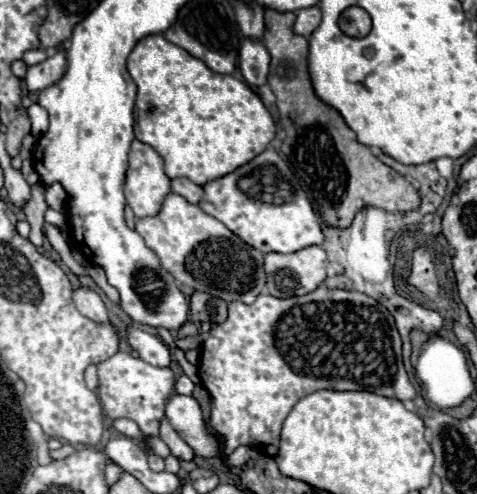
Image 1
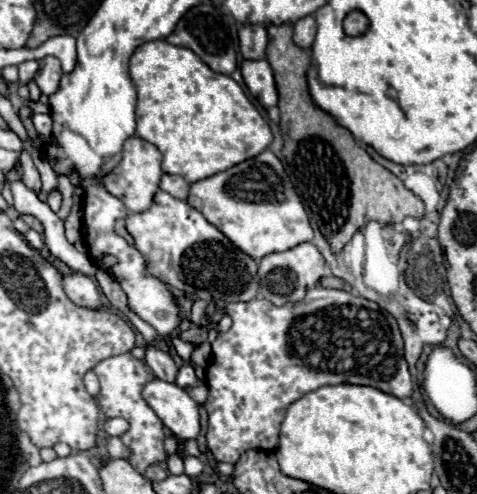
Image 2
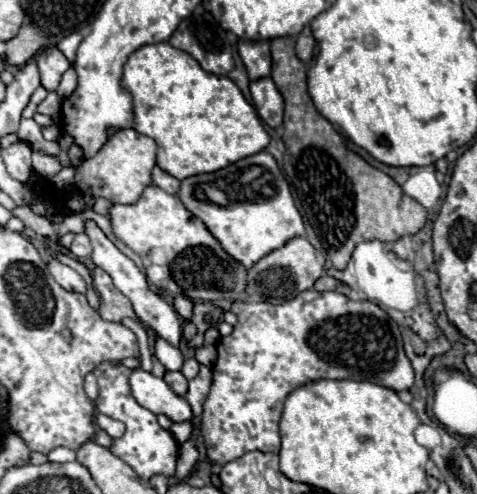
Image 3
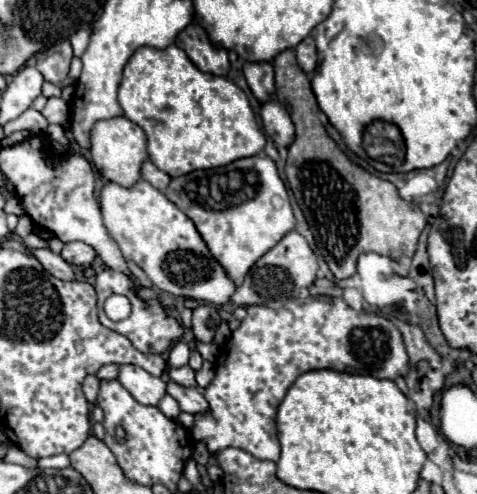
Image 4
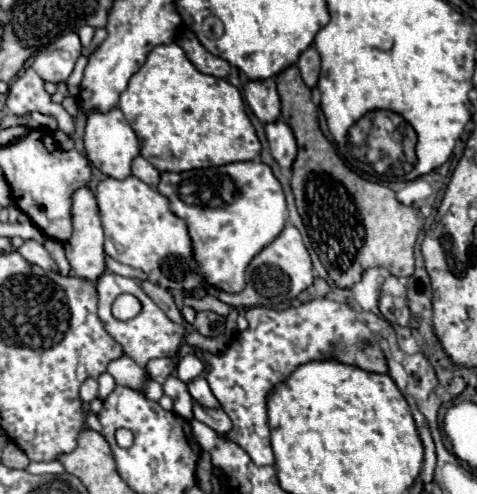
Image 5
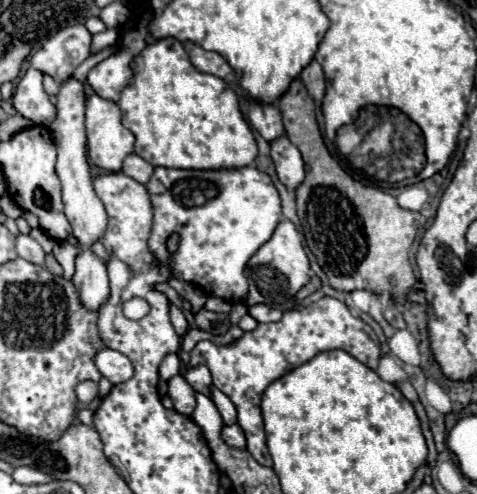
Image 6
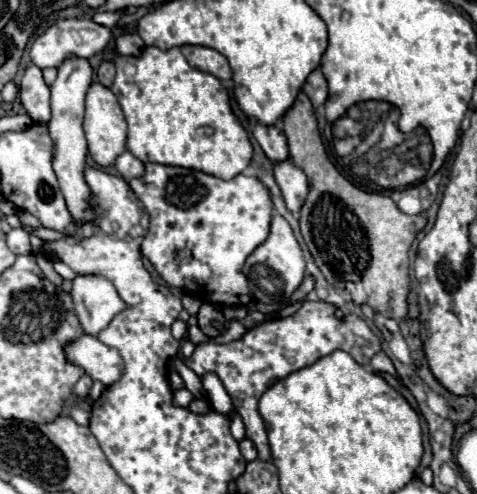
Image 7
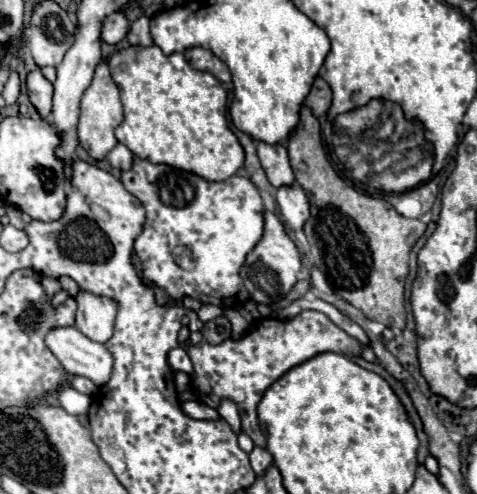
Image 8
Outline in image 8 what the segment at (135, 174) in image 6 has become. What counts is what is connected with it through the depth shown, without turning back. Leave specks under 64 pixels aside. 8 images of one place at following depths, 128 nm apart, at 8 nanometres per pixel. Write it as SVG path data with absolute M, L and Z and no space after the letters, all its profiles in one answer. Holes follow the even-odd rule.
M116 144L116 146L108 152L106 160L108 160L108 162L112 164L112 168L116 168L116 170L128 170L128 168L132 166L132 152L130 152L124 144Z

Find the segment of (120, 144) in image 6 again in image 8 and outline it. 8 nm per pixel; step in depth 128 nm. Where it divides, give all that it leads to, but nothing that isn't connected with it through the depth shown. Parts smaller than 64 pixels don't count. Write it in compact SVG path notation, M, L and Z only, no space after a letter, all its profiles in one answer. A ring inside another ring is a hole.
M102 58L102 62L96 68L94 80L88 86L88 90L82 96L80 102L80 120L78 120L78 142L80 146L94 158L94 160L102 160L116 144L116 136L114 136L114 128L122 122L122 106L120 106L120 94L118 88L110 76L110 68L108 68L108 58Z

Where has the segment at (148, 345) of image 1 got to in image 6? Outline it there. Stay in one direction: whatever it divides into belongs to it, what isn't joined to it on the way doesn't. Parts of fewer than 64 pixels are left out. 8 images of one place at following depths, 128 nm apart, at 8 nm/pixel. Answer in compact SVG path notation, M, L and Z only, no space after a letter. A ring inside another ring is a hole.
M238 424L234 426L224 426L222 428L222 440L230 446L230 448L238 448L238 450L246 450L246 440L244 440L244 432Z

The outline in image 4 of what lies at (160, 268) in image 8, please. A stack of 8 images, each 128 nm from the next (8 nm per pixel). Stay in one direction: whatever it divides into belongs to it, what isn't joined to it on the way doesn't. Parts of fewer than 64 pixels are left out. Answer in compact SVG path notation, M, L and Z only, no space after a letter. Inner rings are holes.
M264 154L172 178L164 196L194 222L212 252L212 258L224 268L226 276L236 286L242 284L252 264L278 244L286 232L294 230L296 224L288 192L278 176L276 164Z

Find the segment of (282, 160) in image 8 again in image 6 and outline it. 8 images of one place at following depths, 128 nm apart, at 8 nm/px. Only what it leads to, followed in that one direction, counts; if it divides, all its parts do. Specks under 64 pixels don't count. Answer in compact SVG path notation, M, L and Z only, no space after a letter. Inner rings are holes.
M254 102L248 112L248 120L254 130L260 132L260 136L266 142L272 142L280 136L284 136L284 126L282 126L282 116L280 110L274 104L258 104Z

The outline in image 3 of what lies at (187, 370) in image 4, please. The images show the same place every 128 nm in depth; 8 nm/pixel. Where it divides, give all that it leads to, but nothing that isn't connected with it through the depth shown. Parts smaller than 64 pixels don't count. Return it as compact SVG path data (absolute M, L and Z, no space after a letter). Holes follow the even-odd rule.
M158 338L158 340L154 342L154 354L156 354L156 358L164 364L166 370L170 370L170 372L178 372L178 370L182 370L184 358L182 358L180 350L174 348L174 346L170 346L166 340Z

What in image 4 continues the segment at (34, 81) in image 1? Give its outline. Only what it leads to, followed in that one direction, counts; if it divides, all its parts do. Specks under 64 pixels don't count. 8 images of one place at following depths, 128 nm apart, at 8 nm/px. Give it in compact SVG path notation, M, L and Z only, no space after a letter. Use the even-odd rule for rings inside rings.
M62 40L36 56L36 68L42 72L44 80L52 84L62 84L68 76L72 58L72 44L68 40Z

